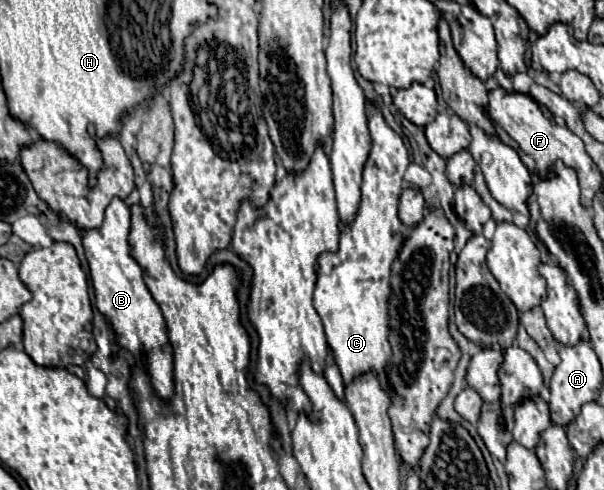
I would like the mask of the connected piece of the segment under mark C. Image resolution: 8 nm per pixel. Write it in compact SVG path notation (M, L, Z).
M367 102L367 126L371 134L371 152L363 166L361 204L355 218L349 224L339 226L339 250L317 256L313 304L323 320L325 336L343 374L343 382L349 384L355 376L375 370L383 388L391 392L387 382L387 364L391 358L391 346L387 340L387 308L391 294L389 274L391 264L403 244L397 204L403 172L409 164L409 152L403 144L403 138L385 124L379 108L373 102Z

